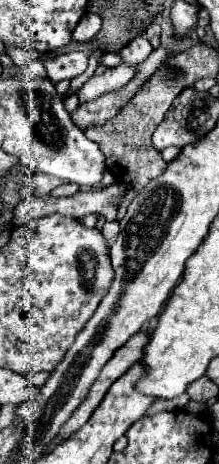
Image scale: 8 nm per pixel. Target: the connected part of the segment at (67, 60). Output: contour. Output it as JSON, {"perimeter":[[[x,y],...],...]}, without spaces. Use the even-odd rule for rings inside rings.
{"perimeter":[[[67,52],[55,58],[43,60],[47,76],[57,84],[59,80],[73,80],[75,76],[83,74],[87,68],[87,54],[85,52]]]}

